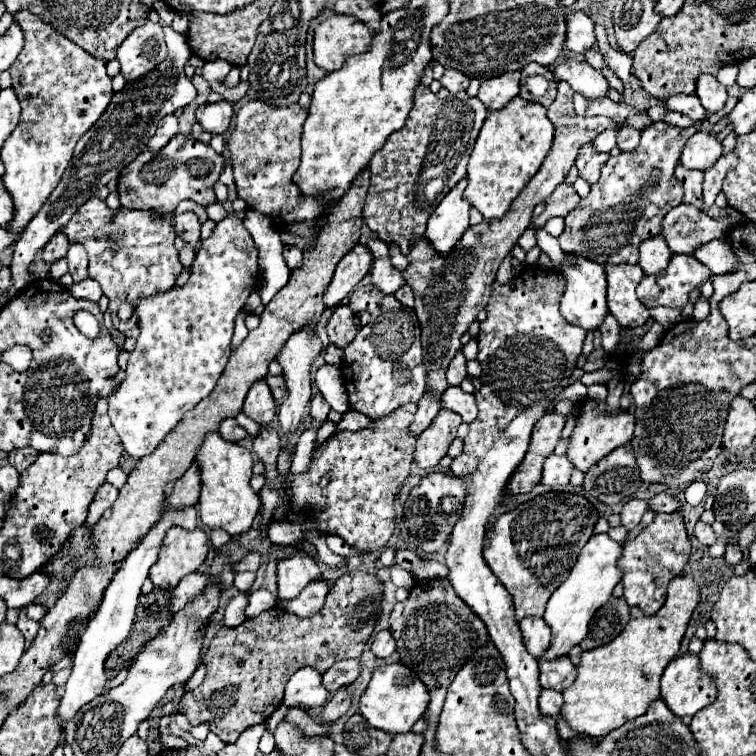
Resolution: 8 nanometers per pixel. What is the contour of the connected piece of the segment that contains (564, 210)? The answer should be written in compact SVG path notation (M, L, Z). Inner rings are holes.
M562 183L562 185L556 187L556 191L546 199L546 209L544 209L544 213L540 213L538 217L532 219L532 227L544 229L544 225L548 223L548 219L552 219L552 217L566 217L578 203L580 203L580 197L576 195L574 187Z

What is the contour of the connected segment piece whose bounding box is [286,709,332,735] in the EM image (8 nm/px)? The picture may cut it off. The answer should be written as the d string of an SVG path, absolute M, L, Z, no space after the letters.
M290 709L286 715L286 721L298 725L306 735L330 735L330 727L326 723L316 723L306 711L300 709Z

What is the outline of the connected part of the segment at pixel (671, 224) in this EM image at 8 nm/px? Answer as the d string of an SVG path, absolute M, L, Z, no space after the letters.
M678 205L674 207L666 217L664 217L664 223L662 223L662 237L666 239L668 247L672 253L692 253L696 247L712 241L712 239L718 239L718 237L726 237L727 228L728 231L731 227L731 223L743 217L743 214L731 207L727 207L728 216L718 219L710 219L704 211L696 209L694 205Z

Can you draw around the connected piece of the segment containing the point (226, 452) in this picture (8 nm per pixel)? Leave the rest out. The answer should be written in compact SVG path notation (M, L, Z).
M208 433L200 451L196 453L196 465L200 469L200 519L208 529L226 529L232 537L250 531L258 511L260 511L260 495L252 491L252 453L238 443L230 443L220 437L220 433Z

